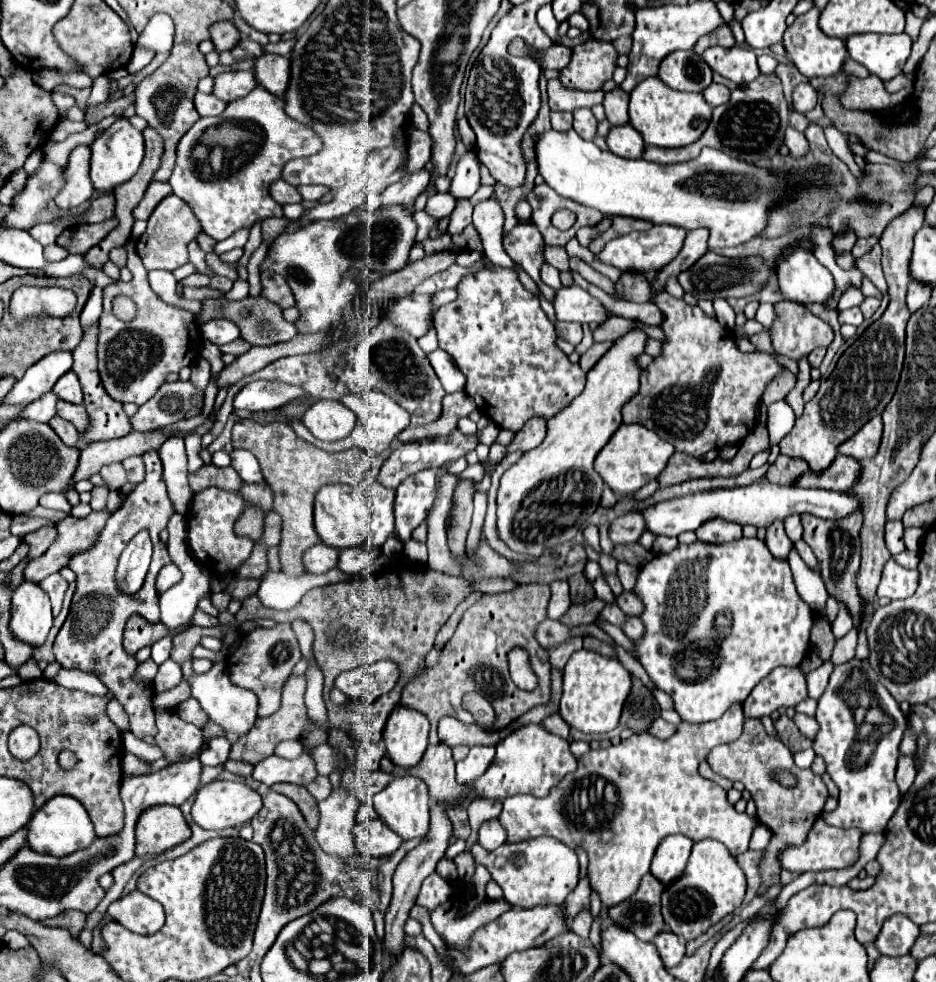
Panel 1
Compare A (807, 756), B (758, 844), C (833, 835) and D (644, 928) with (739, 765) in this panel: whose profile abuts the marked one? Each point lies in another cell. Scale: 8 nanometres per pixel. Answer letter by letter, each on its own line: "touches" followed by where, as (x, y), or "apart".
A: touches (798, 766)
B: touches (770, 833)
C: touches (800, 844)
D: apart

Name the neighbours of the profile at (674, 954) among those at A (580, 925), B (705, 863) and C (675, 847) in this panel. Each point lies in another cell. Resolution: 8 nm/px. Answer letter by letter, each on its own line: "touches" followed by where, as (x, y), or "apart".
A: apart
B: touches (675, 934)
C: apart

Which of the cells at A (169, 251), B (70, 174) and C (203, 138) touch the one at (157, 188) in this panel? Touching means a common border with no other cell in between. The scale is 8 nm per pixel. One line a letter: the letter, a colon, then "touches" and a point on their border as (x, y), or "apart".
A: touches (158, 204)
B: apart
C: touches (171, 187)

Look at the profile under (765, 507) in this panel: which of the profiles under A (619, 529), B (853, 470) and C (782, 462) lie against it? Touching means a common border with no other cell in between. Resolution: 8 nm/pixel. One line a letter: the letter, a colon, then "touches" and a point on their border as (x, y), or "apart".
A: touches (644, 519)
B: touches (820, 488)
C: touches (776, 482)

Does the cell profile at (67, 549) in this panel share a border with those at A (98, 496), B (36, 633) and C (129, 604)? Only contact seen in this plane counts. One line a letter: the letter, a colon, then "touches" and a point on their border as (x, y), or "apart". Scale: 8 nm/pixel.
A: touches (98, 510)
B: touches (32, 580)
C: touches (94, 544)

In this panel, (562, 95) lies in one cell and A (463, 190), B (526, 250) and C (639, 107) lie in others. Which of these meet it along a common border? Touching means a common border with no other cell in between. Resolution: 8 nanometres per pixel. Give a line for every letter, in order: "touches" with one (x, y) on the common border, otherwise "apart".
A: apart
B: apart
C: apart

